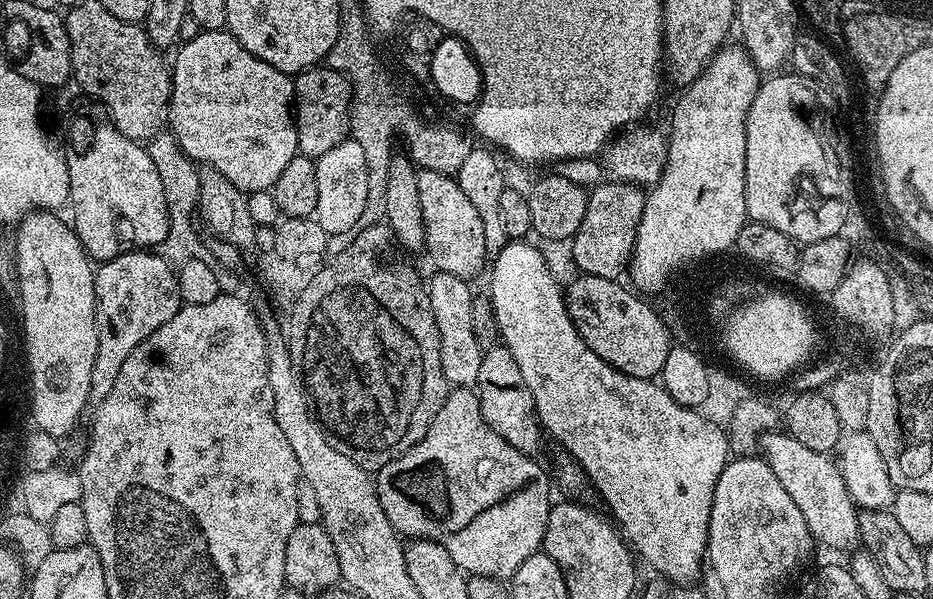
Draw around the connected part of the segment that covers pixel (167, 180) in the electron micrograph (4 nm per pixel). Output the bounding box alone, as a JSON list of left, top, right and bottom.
[146,130,214,266]

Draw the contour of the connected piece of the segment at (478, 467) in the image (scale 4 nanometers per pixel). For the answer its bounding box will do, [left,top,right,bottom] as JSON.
[375,387,544,581]

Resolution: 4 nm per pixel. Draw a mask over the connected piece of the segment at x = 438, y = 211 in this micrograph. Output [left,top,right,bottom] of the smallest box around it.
[418,170,490,282]

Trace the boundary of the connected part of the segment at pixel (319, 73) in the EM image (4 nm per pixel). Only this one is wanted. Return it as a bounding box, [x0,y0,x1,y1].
[294,66,352,158]

